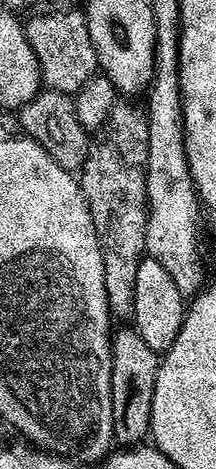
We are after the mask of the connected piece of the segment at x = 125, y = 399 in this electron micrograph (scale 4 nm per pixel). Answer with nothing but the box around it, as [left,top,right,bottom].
[111,327,159,447]

